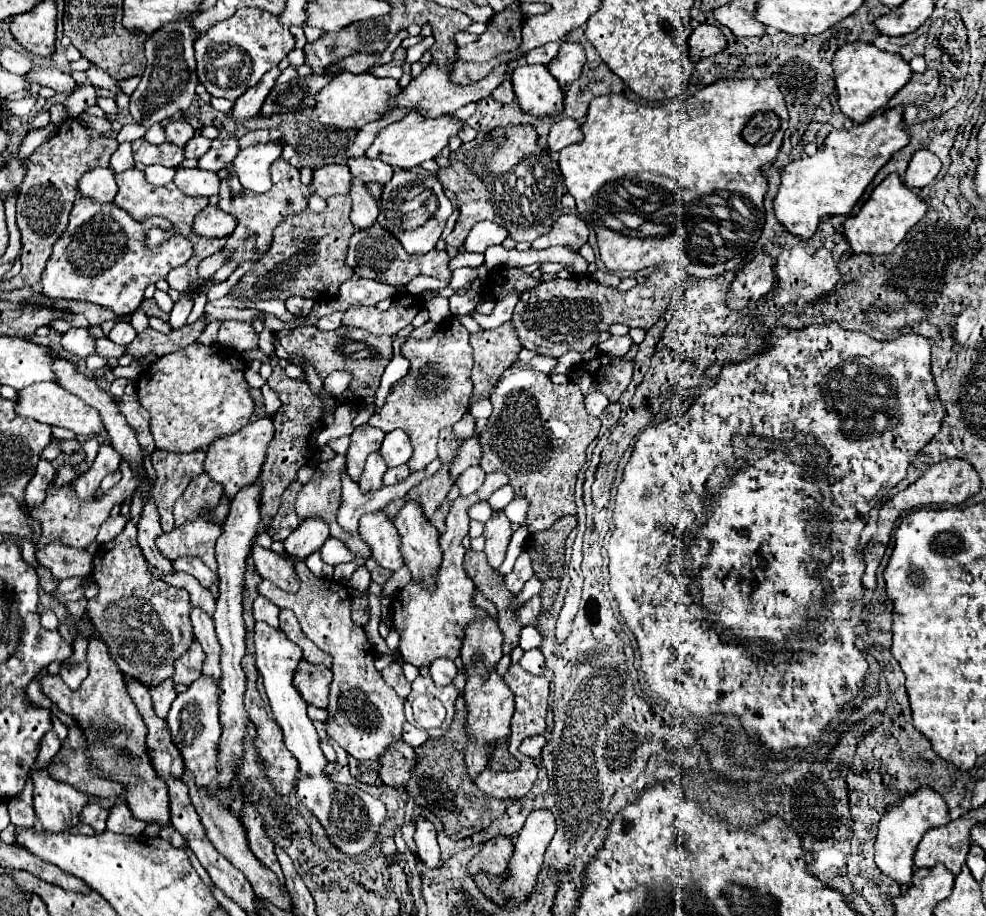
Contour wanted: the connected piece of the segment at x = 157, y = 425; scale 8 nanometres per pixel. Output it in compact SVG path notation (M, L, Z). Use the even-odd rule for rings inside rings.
M191 343L181 351L163 355L157 363L143 369L137 379L137 395L151 413L151 433L157 449L191 453L247 425L253 401L243 377L245 369L245 359L235 351L201 343Z

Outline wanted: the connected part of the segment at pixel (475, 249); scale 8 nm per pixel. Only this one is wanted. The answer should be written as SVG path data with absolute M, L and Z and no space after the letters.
M479 221L469 231L463 247L465 251L471 251L471 253L485 253L487 247L501 245L505 237L507 237L507 229L503 229L501 225L491 223L491 221Z

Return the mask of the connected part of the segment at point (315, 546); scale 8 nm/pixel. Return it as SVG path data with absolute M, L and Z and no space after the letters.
M309 517L285 539L285 553L305 559L307 555L319 551L329 539L329 527L321 517Z

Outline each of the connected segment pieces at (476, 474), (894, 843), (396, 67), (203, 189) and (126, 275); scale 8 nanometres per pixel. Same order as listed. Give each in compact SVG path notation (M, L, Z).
M473 465L467 471L463 471L457 479L457 485L461 487L461 495L471 495L473 491L477 491L483 485L483 479L485 479L485 471L479 465Z
M919 789L917 793L905 797L901 805L891 807L885 817L879 821L879 831L877 831L877 841L875 841L875 863L877 867L897 883L911 885L913 879L913 857L917 851L917 843L921 837L931 829L931 827L941 827L951 821L949 807L943 801L939 793L933 789Z
M391 61L387 65L377 65L377 67L371 67L369 73L377 75L377 77L393 77L393 79L401 79L401 61Z
M179 169L175 175L175 185L189 197L211 197L219 193L217 173L203 169Z
M77 199L69 217L69 225L63 231L61 239L53 245L53 253L45 265L43 277L41 277L41 287L43 287L43 295L47 299L79 299L79 301L91 301L103 307L109 307L111 311L125 315L125 313L133 313L141 299L143 299L143 291L149 283L157 283L159 279L165 279L167 273L175 267L185 265L191 255L193 255L193 247L191 241L175 235L169 241L161 243L155 249L147 249L143 245L143 237L147 233L149 227L161 227L167 229L167 225L163 223L163 219L149 219L145 223L135 223L127 211L115 207L115 203L95 203L91 199Z

